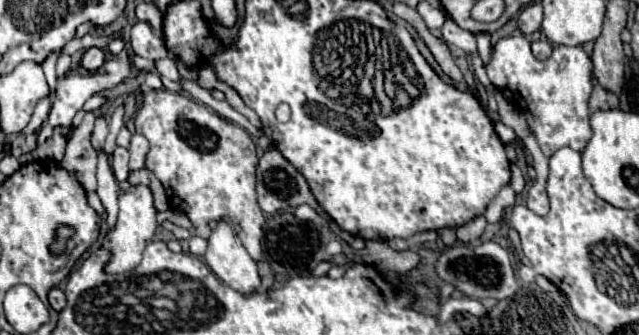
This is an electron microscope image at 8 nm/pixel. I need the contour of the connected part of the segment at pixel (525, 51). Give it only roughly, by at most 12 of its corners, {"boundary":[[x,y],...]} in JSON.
{"boundary":[[524,36],[492,46],[486,72],[508,90],[544,156],[584,150],[592,60]]}

